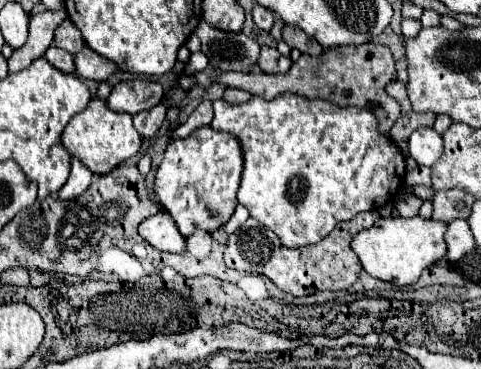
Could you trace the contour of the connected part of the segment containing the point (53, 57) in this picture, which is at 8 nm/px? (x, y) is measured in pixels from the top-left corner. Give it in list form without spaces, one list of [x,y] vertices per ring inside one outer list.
[[[51,45],[51,47],[47,49],[45,59],[47,59],[53,67],[61,69],[63,73],[73,73],[73,55],[67,53],[67,51],[63,51],[63,49],[59,49],[59,47],[55,47],[55,45]]]

